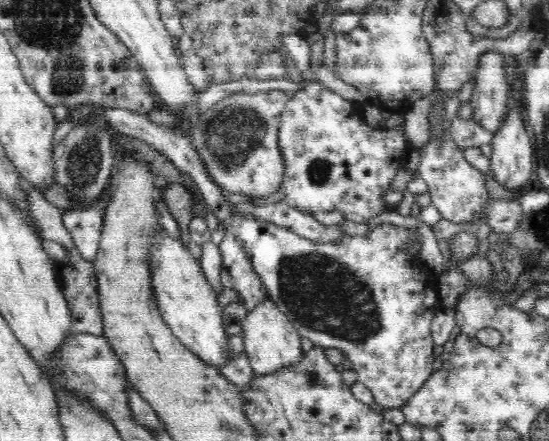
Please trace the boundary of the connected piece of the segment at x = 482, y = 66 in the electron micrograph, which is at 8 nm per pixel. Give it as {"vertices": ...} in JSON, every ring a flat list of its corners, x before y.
{"vertices":[[495,50,485,51,479,57,475,87,470,98,475,119,490,133,497,132,503,118,509,112,509,81,511,60]]}

